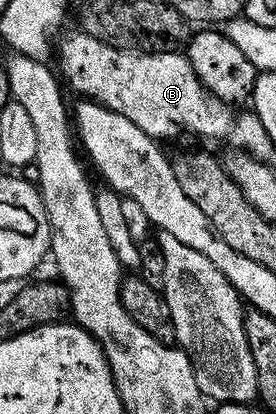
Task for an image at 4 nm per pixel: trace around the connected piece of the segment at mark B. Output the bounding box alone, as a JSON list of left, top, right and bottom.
[59,31,235,141]

